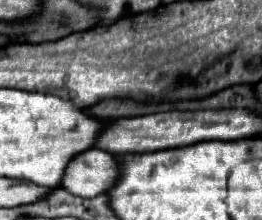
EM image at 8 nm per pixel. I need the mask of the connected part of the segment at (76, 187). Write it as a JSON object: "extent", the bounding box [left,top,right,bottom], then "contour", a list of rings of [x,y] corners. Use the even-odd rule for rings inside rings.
{"extent":[62,149,118,199],"contour":[[[90,149],[80,157],[74,157],[74,161],[70,161],[62,187],[66,187],[70,193],[78,197],[92,199],[96,195],[108,193],[116,185],[118,177],[118,157],[102,149]]]}

